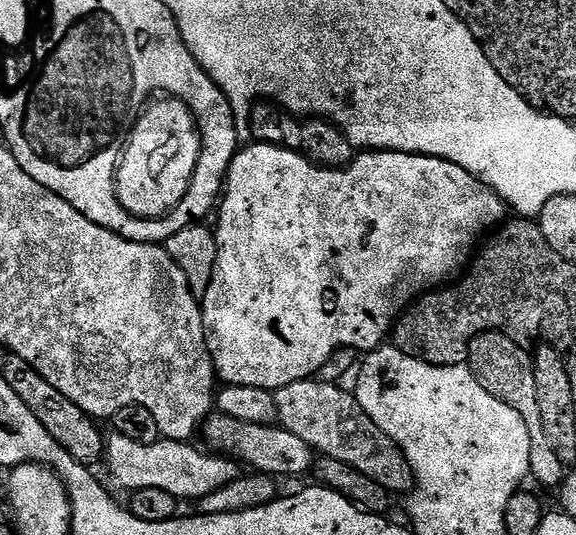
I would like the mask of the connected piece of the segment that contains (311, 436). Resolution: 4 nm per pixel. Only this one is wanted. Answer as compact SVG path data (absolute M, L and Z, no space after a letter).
M305 380L286 384L275 391L275 395L279 425L286 432L294 432L294 436L306 440L317 455L342 460L342 464L358 468L362 476L370 476L370 480L382 484L382 488L393 495L403 495L411 489L414 479L406 456L398 444L394 444L394 440L390 440L390 436L386 436L382 428L370 420L370 416L366 416L355 394L342 392L340 385L335 382Z

